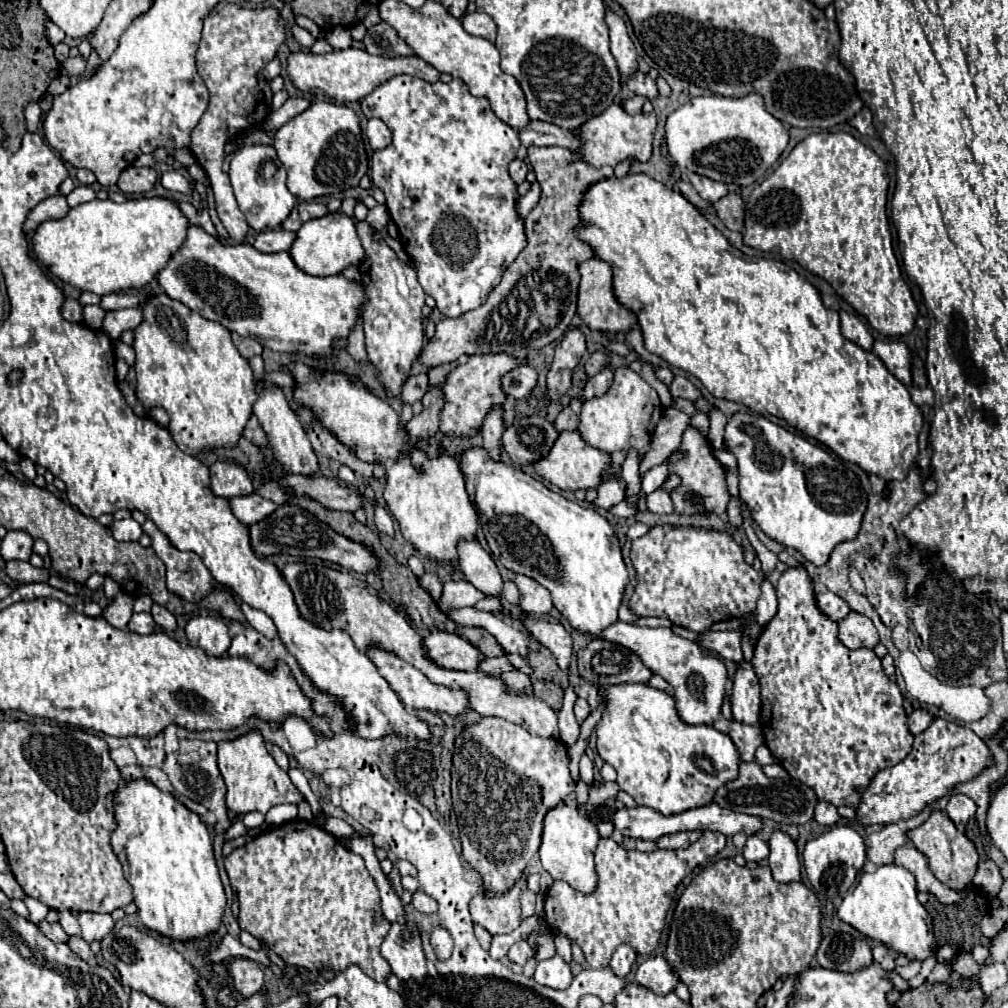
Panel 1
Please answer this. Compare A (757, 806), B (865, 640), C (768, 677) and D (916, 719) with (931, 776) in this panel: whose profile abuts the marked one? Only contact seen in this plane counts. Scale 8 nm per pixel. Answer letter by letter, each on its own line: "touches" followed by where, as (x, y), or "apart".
A: apart
B: apart
C: touches (883, 769)
D: touches (927, 727)

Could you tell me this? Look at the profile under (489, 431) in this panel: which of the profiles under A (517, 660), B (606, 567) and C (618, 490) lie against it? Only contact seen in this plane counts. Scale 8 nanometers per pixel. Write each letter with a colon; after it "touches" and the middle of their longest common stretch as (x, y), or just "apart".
A: apart
B: touches (489, 455)
C: apart

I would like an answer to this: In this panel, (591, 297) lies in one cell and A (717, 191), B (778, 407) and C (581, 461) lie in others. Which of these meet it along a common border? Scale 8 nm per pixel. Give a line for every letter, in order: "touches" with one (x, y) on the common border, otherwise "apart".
A: apart
B: touches (613, 291)
C: apart

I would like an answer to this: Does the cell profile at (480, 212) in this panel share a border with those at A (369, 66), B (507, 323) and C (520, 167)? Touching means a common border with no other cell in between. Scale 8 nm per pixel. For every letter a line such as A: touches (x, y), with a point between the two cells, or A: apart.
A: touches (399, 75)
B: touches (501, 277)
C: touches (508, 173)

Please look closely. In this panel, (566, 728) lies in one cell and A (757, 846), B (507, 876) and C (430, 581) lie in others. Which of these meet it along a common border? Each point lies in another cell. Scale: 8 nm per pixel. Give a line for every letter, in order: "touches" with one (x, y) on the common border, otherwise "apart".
A: apart
B: touches (563, 743)
C: apart

